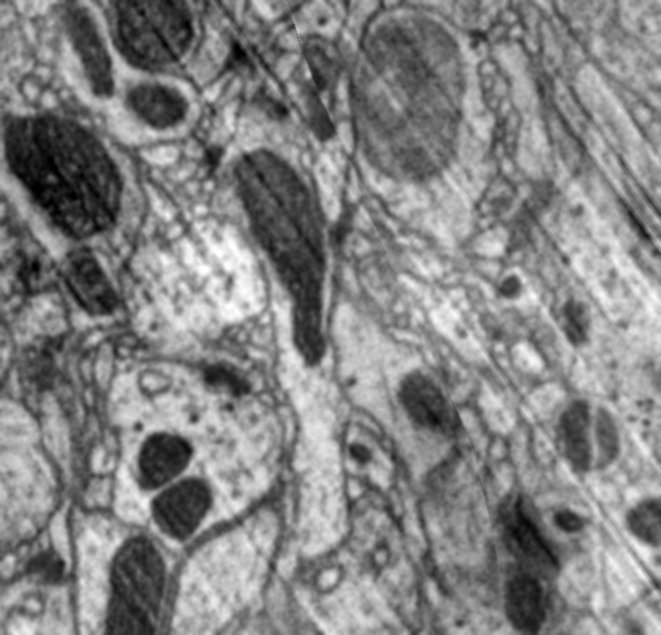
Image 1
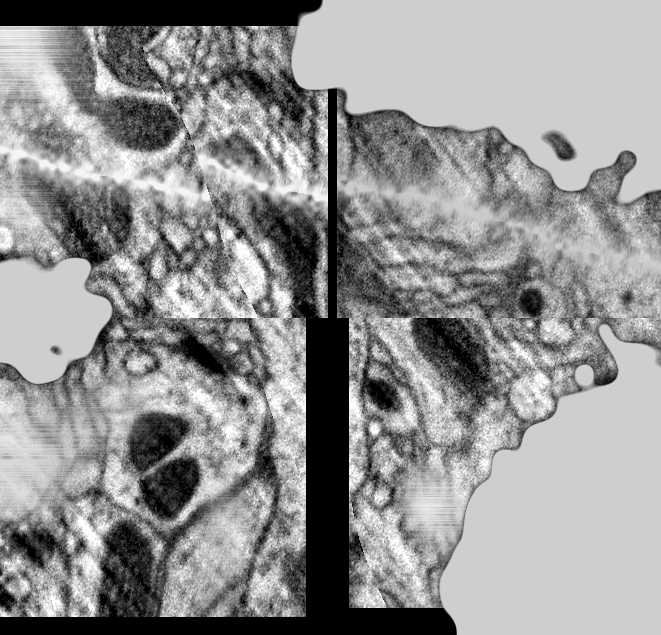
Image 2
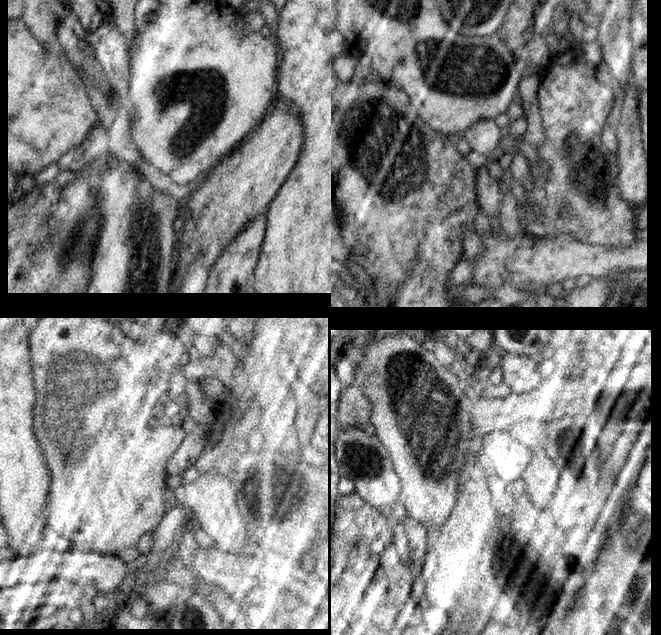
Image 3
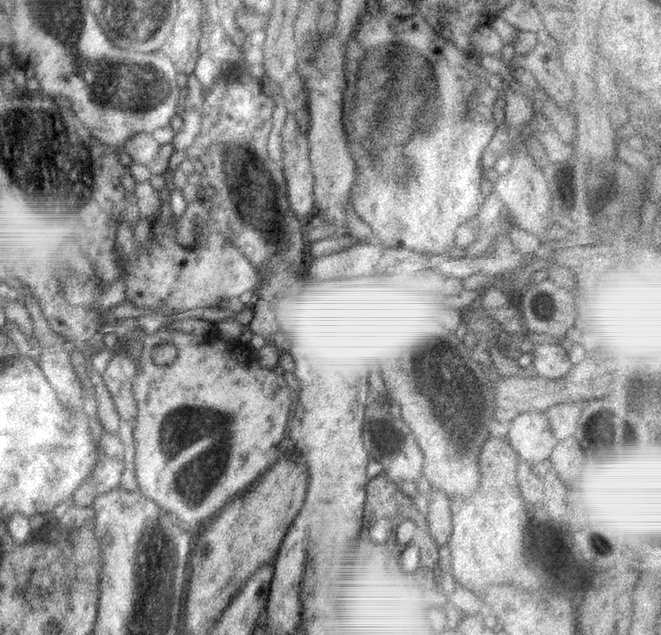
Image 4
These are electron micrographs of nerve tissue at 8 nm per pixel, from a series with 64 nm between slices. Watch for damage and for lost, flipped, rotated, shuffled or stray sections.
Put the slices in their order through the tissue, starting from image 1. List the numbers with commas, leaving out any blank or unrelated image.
1, 2, 4, 3

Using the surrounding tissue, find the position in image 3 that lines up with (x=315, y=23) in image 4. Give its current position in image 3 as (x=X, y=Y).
(x=2, y=329)

